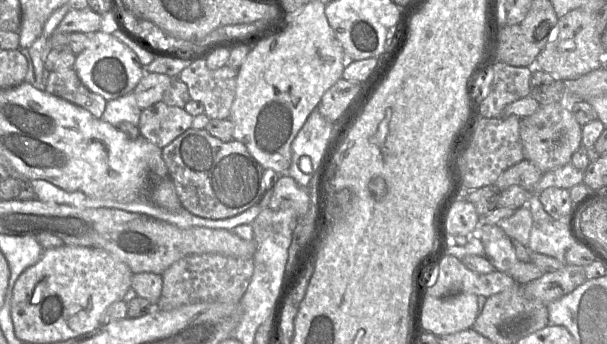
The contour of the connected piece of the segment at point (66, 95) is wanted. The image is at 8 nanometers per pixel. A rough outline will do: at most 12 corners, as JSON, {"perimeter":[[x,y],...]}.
{"perimeter":[[74,68],[50,72],[45,91],[95,118],[107,100],[84,86]]}

